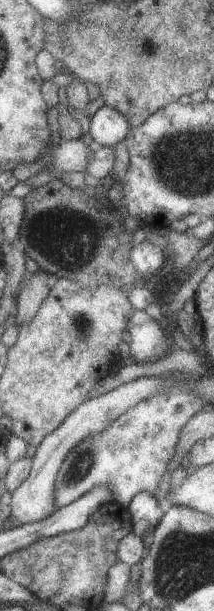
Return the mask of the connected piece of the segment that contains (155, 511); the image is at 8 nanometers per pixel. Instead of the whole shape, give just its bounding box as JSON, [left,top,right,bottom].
[129,492,167,537]

